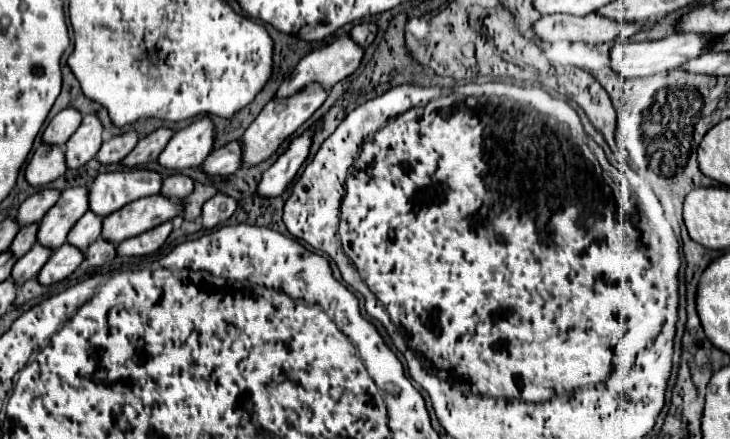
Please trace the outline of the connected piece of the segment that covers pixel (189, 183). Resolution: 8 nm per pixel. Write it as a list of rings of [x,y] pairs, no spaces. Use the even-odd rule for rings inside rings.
[[[172,173],[170,177],[164,179],[162,195],[172,197],[172,199],[184,199],[184,197],[188,197],[192,193],[192,189],[194,189],[194,181],[188,175]]]

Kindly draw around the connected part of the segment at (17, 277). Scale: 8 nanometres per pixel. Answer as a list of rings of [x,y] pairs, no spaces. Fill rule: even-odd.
[[[34,245],[24,257],[20,257],[12,269],[12,279],[22,285],[24,281],[36,277],[40,273],[40,269],[46,265],[46,261],[50,259],[52,255],[52,249],[50,247],[44,247],[44,245]]]

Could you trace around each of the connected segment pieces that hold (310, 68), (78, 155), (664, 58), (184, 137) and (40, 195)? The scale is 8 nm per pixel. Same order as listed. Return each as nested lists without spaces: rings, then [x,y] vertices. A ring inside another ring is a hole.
[[[342,35],[342,37],[338,37],[334,43],[330,43],[330,45],[326,45],[326,47],[320,47],[320,49],[304,55],[304,57],[300,59],[300,63],[296,65],[296,69],[282,81],[282,85],[280,85],[280,89],[278,89],[276,95],[278,95],[278,97],[290,97],[290,95],[294,95],[296,91],[300,91],[302,87],[306,87],[306,85],[312,83],[312,81],[320,83],[320,85],[326,87],[326,89],[332,89],[334,83],[350,77],[350,75],[360,67],[362,57],[364,57],[364,47],[358,45],[350,35]]]
[[[86,115],[78,131],[66,143],[66,163],[70,169],[80,167],[96,157],[102,147],[102,123],[94,115]]]
[[[678,33],[664,37],[660,41],[652,43],[618,43],[612,53],[612,67],[622,75],[622,77],[646,77],[646,75],[656,75],[662,71],[670,71],[674,67],[684,65],[686,61],[704,55],[702,45],[706,45],[710,37],[698,37],[698,33]]]
[[[200,117],[188,127],[176,131],[176,135],[166,145],[164,153],[158,157],[158,163],[168,169],[188,169],[198,167],[214,147],[216,127],[210,117]]]
[[[40,189],[38,193],[30,195],[18,209],[18,221],[22,225],[34,223],[34,221],[42,221],[42,217],[46,215],[46,211],[58,201],[60,191],[58,189]]]

